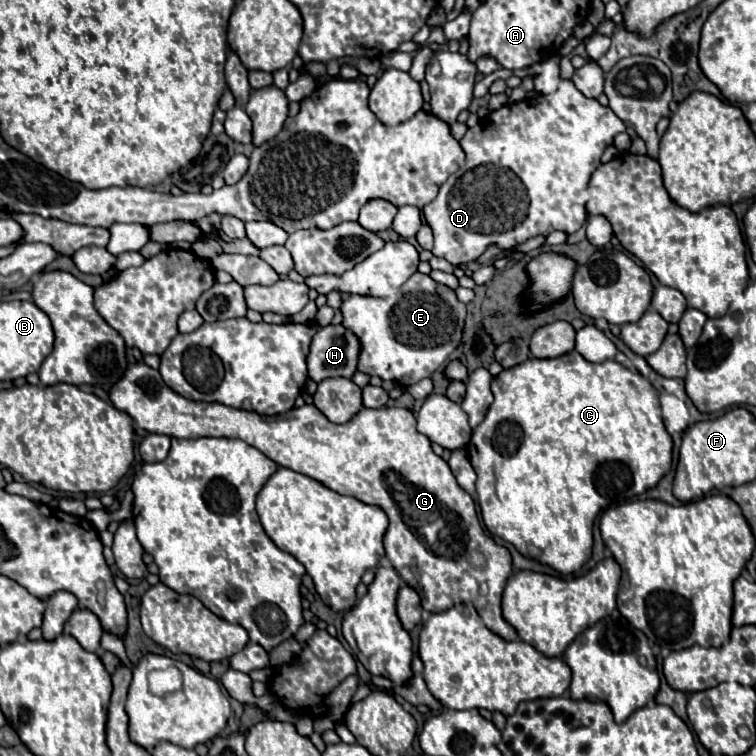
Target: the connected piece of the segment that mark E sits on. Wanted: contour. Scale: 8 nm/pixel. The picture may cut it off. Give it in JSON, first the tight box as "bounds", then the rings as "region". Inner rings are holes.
{"bounds":[340,272,466,386],"region":[[[420,272],[410,276],[396,296],[370,298],[352,294],[342,302],[340,310],[344,328],[356,332],[360,340],[358,372],[392,380],[400,386],[430,378],[444,364],[462,340],[466,318],[466,306],[458,302],[454,290]]]}

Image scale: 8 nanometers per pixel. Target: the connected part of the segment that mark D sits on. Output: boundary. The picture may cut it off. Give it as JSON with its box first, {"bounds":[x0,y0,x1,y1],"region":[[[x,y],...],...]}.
{"bounds":[426,80,624,266],"region":[[[570,80],[552,94],[538,94],[518,104],[506,104],[490,112],[474,128],[468,128],[460,146],[466,152],[466,164],[454,172],[440,188],[438,196],[426,204],[426,224],[434,232],[432,254],[448,260],[454,266],[476,260],[490,244],[500,250],[514,250],[518,244],[534,236],[548,236],[556,232],[556,212],[580,204],[580,228],[584,226],[588,202],[588,178],[600,164],[604,150],[612,144],[618,132],[624,132],[624,122],[610,110],[600,106],[598,100],[586,98]]]}

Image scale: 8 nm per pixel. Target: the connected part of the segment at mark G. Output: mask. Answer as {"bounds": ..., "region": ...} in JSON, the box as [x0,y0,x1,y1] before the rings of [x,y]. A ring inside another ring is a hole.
{"bounds":[110,360,518,640],"region":[[[142,360],[136,364],[130,364],[124,372],[124,376],[110,388],[110,402],[122,410],[128,412],[134,422],[156,434],[176,436],[176,438],[200,438],[200,436],[222,436],[222,438],[238,438],[246,444],[258,448],[262,454],[266,454],[270,460],[274,460],[278,466],[290,468],[294,472],[306,474],[330,490],[346,496],[354,496],[366,504],[380,506],[390,524],[384,532],[384,550],[390,564],[396,568],[396,572],[404,578],[404,582],[420,594],[422,608],[426,612],[442,612],[448,610],[452,604],[468,602],[472,604],[482,622],[502,636],[504,640],[518,640],[516,630],[504,620],[500,598],[504,584],[512,572],[512,556],[506,546],[498,546],[480,526],[476,504],[464,488],[458,486],[450,466],[432,452],[430,440],[416,430],[416,418],[412,410],[408,408],[362,408],[352,420],[346,424],[332,424],[314,404],[304,404],[296,408],[294,418],[278,418],[278,416],[262,416],[256,412],[230,408],[224,404],[208,404],[208,402],[194,402],[172,388],[164,384],[158,370],[146,366]],[[480,552],[486,558],[486,566],[472,568],[468,554]]]}

